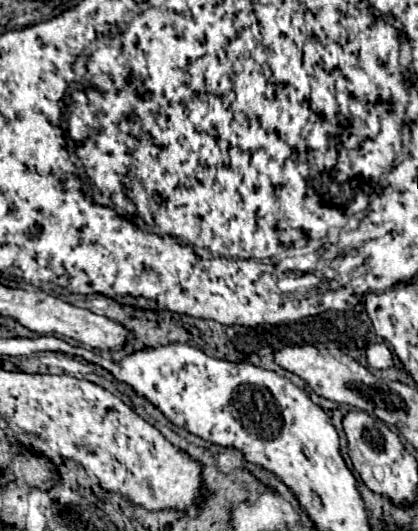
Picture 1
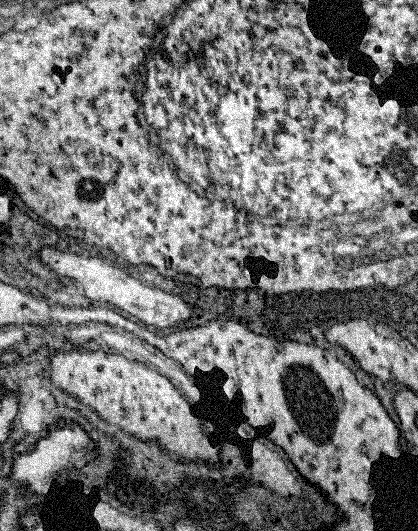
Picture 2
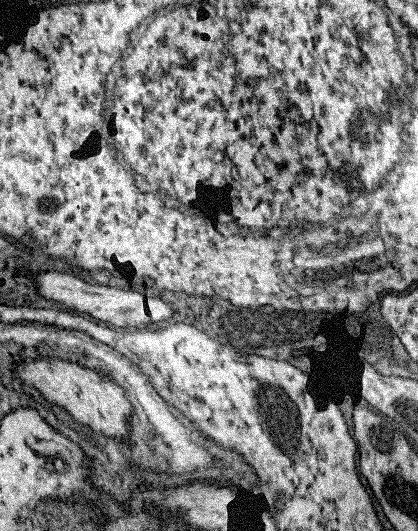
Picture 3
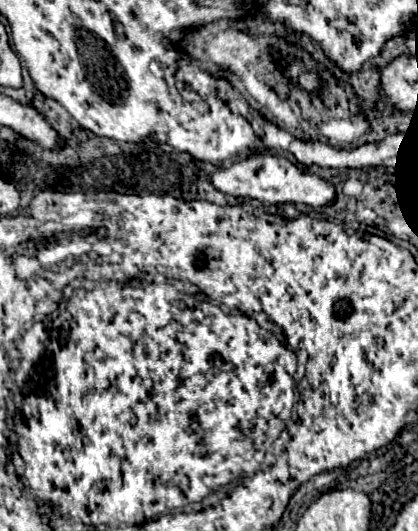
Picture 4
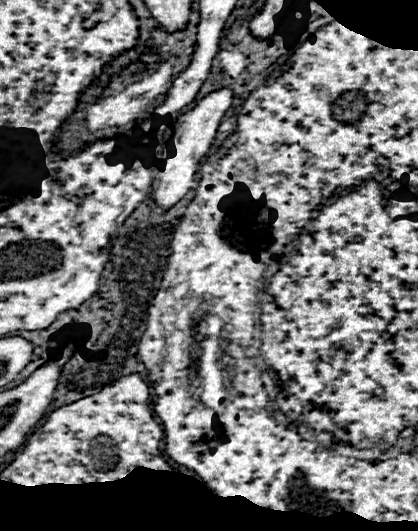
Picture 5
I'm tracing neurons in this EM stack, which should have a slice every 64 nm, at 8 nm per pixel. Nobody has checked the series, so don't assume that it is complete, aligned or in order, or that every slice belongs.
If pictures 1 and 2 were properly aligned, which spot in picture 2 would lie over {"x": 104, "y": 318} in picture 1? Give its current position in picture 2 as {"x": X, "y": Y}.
{"x": 153, "y": 292}

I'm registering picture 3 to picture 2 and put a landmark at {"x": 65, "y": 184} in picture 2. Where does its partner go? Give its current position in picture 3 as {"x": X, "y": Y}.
{"x": 26, "y": 199}

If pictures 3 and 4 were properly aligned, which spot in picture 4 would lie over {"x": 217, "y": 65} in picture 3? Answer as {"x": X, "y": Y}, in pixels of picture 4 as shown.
{"x": 195, "y": 426}

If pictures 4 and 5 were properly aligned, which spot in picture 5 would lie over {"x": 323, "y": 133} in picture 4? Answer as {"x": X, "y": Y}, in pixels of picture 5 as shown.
{"x": 175, "y": 73}

